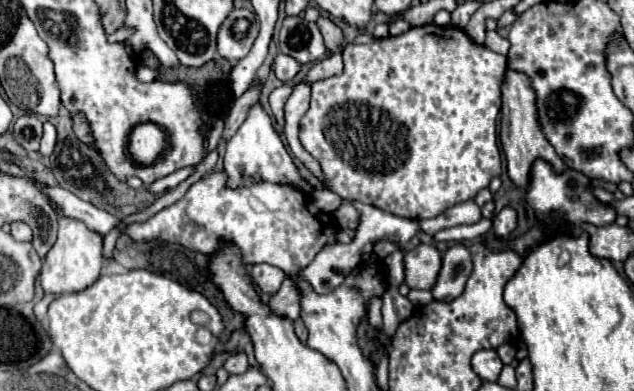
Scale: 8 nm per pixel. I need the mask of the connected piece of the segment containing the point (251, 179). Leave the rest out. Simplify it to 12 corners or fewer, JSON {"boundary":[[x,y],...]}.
{"boundary":[[254,105],[226,143],[228,187],[258,181],[314,195]]}

